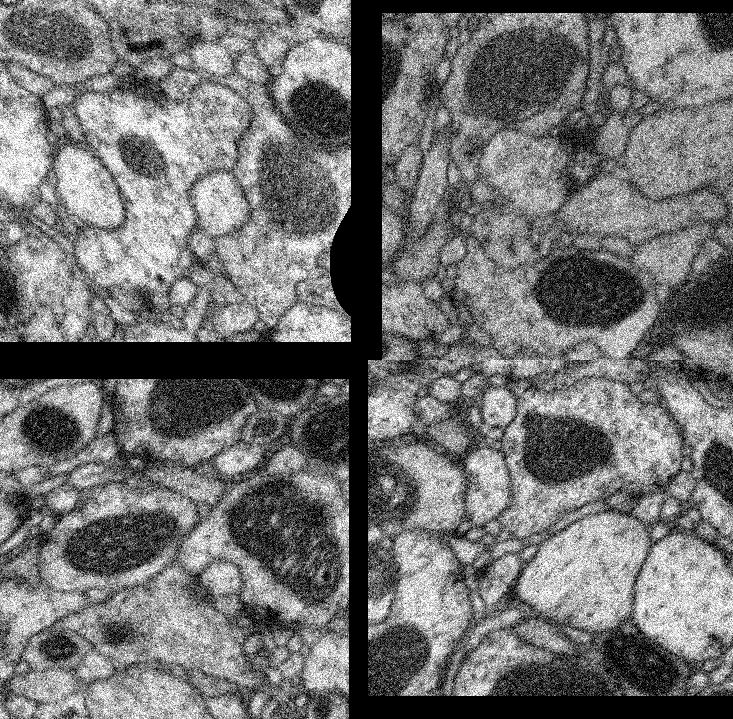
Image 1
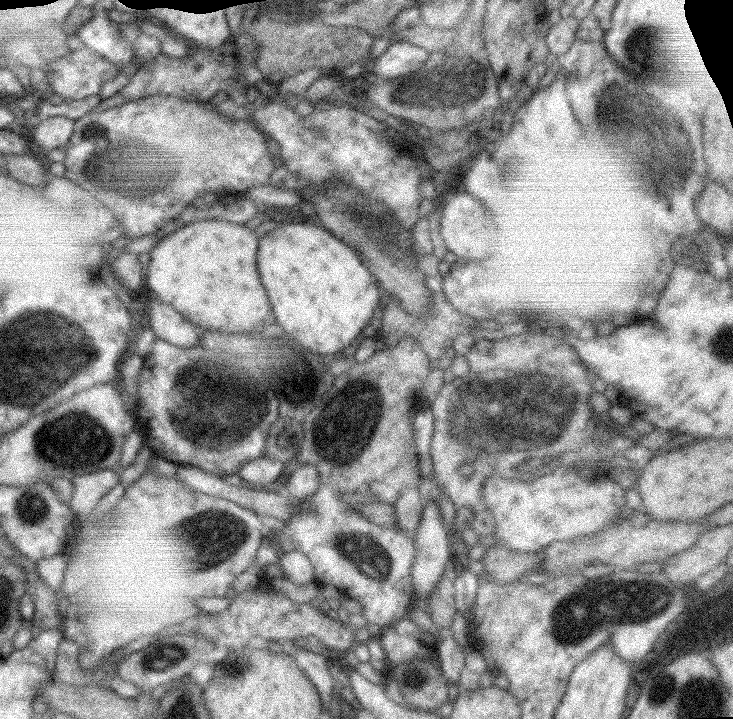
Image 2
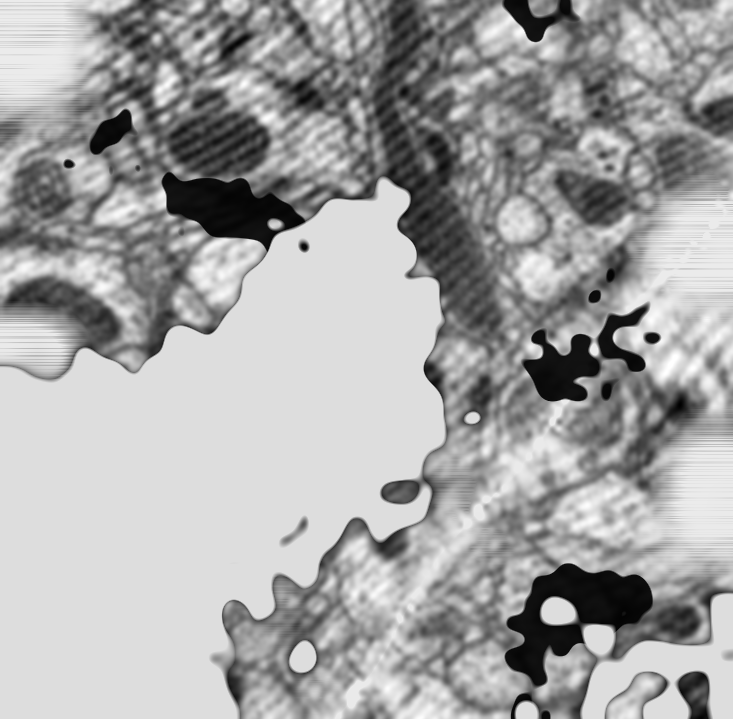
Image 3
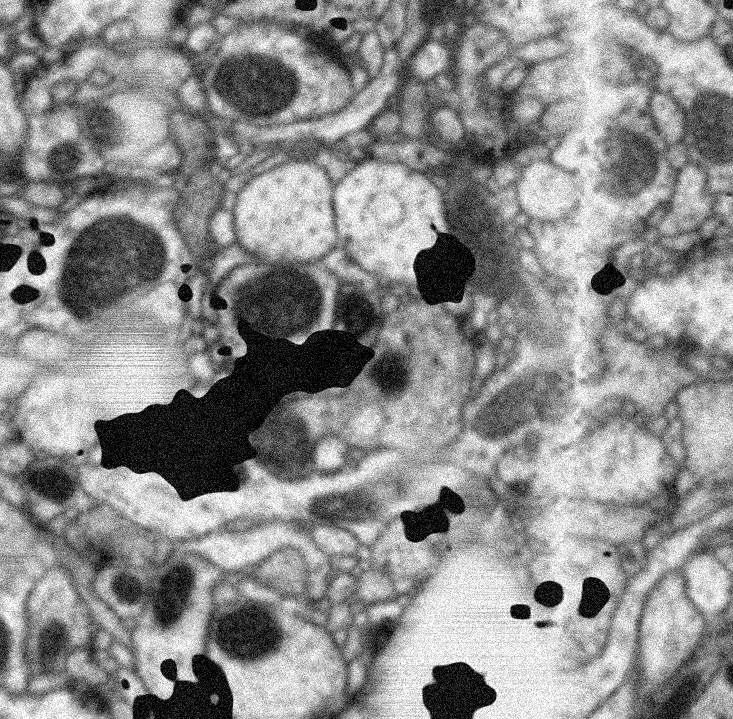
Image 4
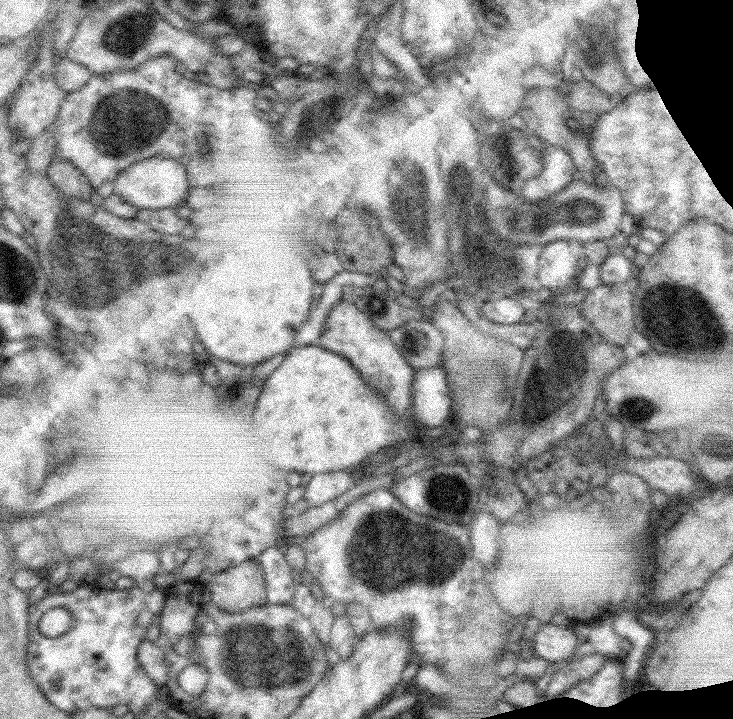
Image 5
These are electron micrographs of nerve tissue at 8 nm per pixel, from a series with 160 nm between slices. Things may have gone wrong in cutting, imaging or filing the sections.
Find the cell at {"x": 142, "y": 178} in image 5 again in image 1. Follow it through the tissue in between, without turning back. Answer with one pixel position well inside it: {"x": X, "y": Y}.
{"x": 87, "y": 188}

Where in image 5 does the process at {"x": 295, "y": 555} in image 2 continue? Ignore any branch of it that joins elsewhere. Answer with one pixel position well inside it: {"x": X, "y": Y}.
{"x": 559, "y": 265}

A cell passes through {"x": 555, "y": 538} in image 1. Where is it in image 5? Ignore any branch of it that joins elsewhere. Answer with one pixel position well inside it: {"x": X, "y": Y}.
{"x": 316, "y": 413}

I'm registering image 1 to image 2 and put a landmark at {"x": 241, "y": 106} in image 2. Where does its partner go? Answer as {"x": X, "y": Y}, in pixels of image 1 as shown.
{"x": 663, "y": 396}

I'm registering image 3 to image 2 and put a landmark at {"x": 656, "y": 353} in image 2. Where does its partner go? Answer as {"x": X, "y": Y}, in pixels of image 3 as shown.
{"x": 685, "y": 310}

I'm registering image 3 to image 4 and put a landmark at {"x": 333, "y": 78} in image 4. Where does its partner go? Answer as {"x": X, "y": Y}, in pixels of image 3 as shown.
{"x": 311, "y": 132}

